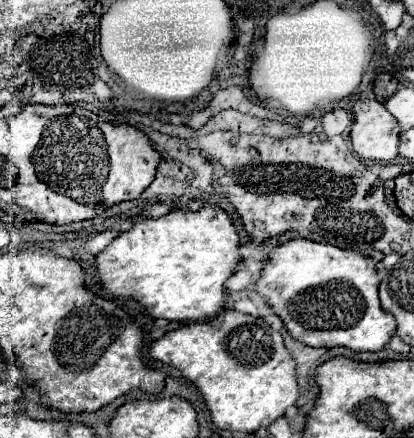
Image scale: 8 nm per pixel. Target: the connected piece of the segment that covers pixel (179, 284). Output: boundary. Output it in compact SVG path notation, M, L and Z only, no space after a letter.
M204 206L202 210L198 212L170 212L158 220L142 220L142 222L136 222L132 226L132 230L128 232L120 232L94 260L94 268L96 268L96 280L98 284L102 286L102 290L106 290L110 296L114 298L128 298L128 300L134 300L142 306L144 314L150 316L150 318L164 318L164 320L170 320L170 322L204 322L204 320L210 320L212 316L216 316L216 312L222 310L224 306L224 300L226 300L226 288L224 288L224 282L234 274L238 262L240 262L240 256L238 256L238 246L240 246L240 236L230 220L230 216L226 216L224 210L220 210L218 206Z

